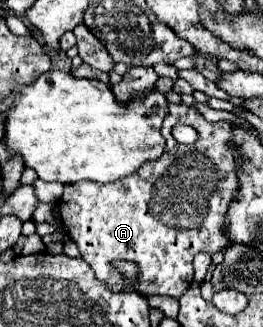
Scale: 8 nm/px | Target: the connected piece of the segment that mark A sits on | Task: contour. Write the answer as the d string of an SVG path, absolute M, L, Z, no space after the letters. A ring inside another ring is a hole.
M171 104L169 106L169 116L165 118L165 128L161 130L161 134L167 138L167 146L165 146L165 154L159 158L159 162L153 162L153 168L149 170L149 164L143 166L143 170L139 170L139 174L131 174L131 178L121 178L119 182L111 182L111 184L103 184L99 186L97 182L77 182L77 184L71 184L71 186L65 186L65 192L61 196L61 202L59 202L59 210L61 210L61 218L63 218L63 226L65 230L69 232L71 240L77 244L79 252L81 252L81 258L95 270L95 276L99 280L103 280L111 288L119 292L119 290L125 290L127 288L127 279L123 276L117 268L115 268L111 262L113 260L131 260L137 264L139 268L139 292L145 294L145 296L153 296L153 294L169 294L173 298L179 298L193 282L193 256L199 254L199 252L221 252L229 246L229 236L227 236L227 208L233 200L233 194L239 190L239 178L237 178L237 166L239 162L243 162L241 158L235 158L235 146L233 146L233 126L229 122L217 122L217 124L211 124L203 118L203 114L195 108L195 106L185 106L185 104ZM175 122L185 122L185 124L193 124L193 128L197 128L199 132L199 142L197 144L179 144L173 134L171 134L171 128L175 126Z

